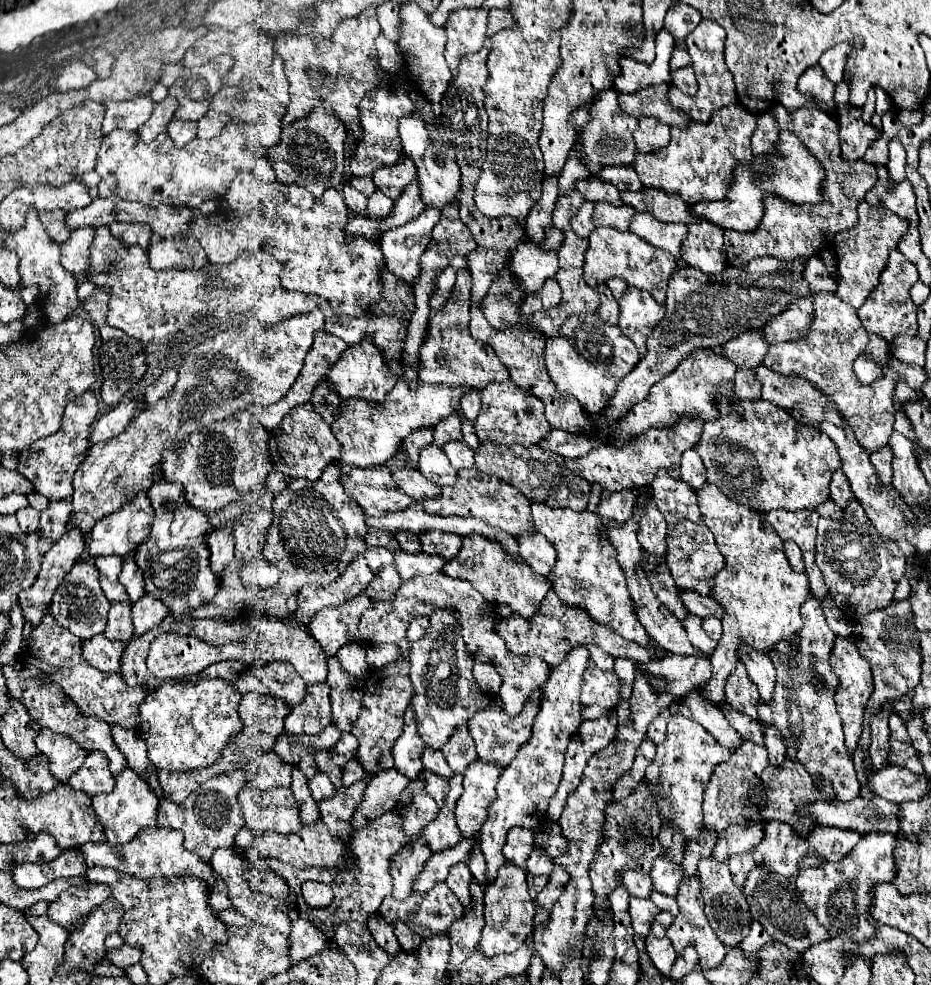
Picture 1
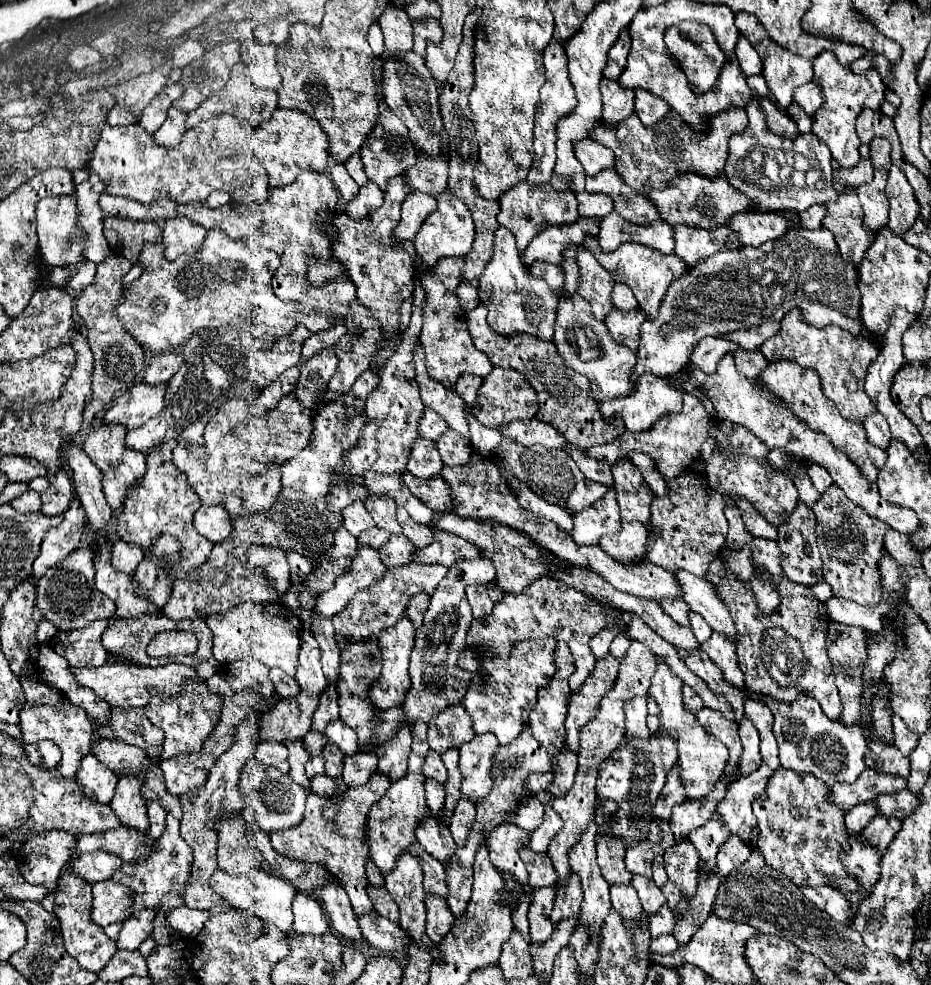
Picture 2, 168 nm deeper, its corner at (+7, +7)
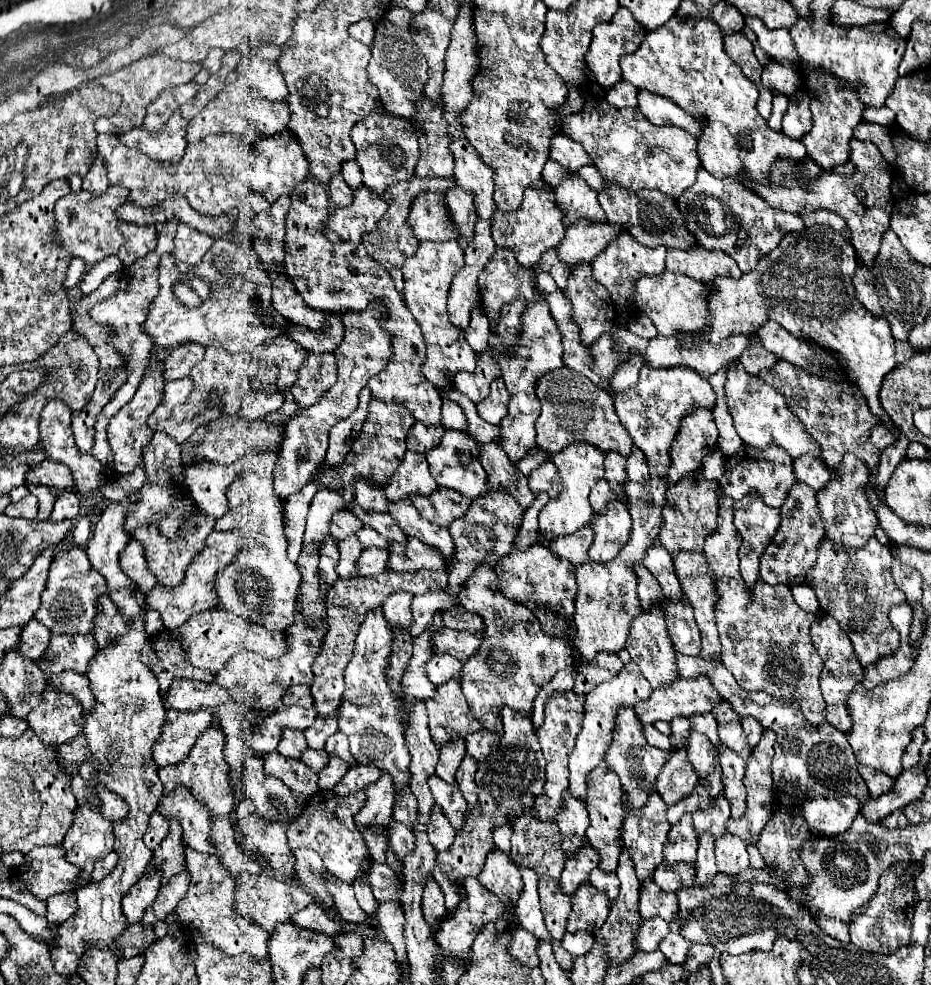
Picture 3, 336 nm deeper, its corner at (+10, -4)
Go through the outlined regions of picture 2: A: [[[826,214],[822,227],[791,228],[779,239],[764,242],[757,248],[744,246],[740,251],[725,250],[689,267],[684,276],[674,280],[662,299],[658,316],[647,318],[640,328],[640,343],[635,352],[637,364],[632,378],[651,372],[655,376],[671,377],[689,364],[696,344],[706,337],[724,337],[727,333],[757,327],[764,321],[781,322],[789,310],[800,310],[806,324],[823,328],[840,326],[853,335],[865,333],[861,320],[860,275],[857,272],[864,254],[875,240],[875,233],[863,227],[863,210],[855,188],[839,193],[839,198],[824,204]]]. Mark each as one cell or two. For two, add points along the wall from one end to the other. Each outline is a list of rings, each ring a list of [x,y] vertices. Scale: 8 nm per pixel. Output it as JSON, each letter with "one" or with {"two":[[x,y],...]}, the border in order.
{"A":{"two":[[822,227],[825,227],[831,233],[840,254],[856,267]]}}

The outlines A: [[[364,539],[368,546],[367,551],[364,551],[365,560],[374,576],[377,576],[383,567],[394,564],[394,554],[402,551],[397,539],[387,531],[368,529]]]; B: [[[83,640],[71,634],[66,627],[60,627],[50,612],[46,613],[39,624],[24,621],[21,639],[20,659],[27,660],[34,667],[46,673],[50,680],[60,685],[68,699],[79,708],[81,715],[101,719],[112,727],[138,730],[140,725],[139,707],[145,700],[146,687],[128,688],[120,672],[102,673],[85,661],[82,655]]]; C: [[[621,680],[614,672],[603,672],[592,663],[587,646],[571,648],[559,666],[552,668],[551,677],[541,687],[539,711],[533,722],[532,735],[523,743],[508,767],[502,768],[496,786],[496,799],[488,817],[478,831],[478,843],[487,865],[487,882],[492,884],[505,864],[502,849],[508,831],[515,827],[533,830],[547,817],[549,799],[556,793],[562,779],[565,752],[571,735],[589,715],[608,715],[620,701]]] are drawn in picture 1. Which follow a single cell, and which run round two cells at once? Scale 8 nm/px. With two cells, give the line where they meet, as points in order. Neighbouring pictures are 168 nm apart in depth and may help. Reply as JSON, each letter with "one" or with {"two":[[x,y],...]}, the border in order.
{"A":{"two":[[368,548],[383,546],[393,554]]},"B":"one","C":{"two":[[590,659],[582,674],[579,692],[580,717],[582,719]]}}

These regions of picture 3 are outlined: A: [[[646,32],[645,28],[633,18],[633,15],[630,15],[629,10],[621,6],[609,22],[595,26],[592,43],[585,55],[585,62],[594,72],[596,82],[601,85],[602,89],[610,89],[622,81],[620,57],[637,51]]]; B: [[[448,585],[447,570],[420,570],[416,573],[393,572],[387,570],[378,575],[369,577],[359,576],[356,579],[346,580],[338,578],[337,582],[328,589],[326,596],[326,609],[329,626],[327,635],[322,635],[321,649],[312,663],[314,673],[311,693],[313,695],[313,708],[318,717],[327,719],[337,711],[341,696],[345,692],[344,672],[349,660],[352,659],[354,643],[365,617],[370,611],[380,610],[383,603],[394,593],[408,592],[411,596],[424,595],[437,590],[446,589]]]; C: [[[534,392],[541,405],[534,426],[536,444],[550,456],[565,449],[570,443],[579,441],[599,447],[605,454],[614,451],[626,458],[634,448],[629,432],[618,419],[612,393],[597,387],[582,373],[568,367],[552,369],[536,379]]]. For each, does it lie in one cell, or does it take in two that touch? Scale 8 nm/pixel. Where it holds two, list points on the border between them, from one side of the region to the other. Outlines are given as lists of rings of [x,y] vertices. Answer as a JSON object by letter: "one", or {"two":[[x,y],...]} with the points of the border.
{"A":"one","B":"one","C":"one"}

